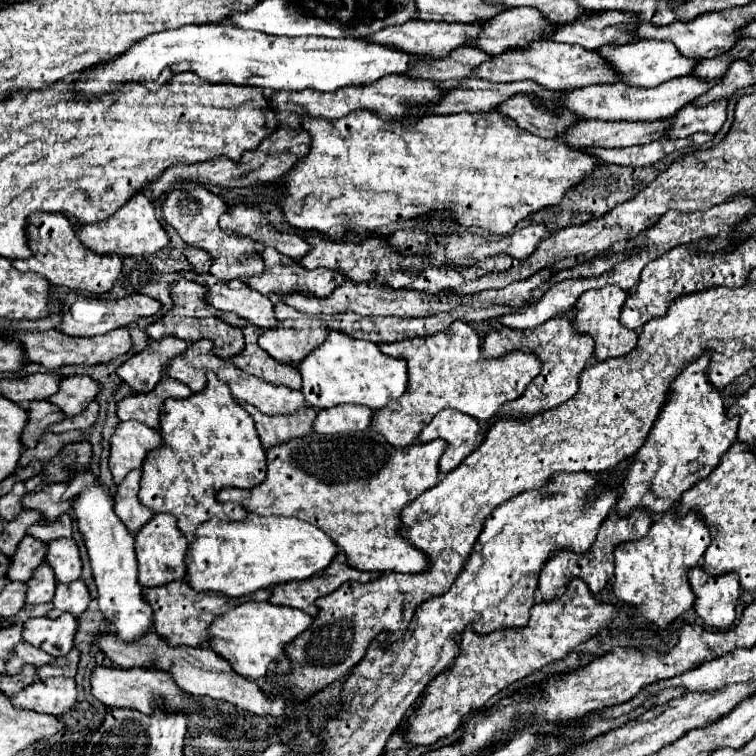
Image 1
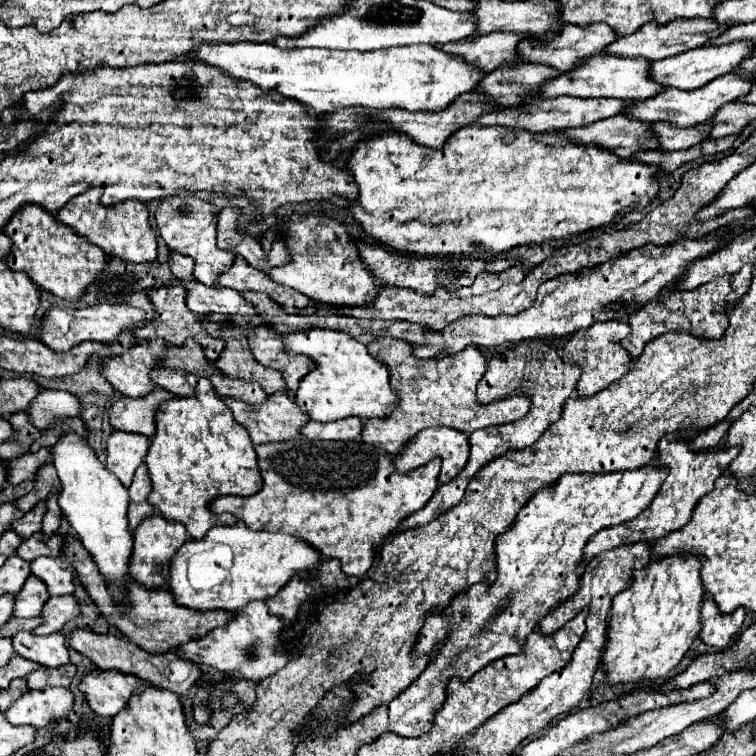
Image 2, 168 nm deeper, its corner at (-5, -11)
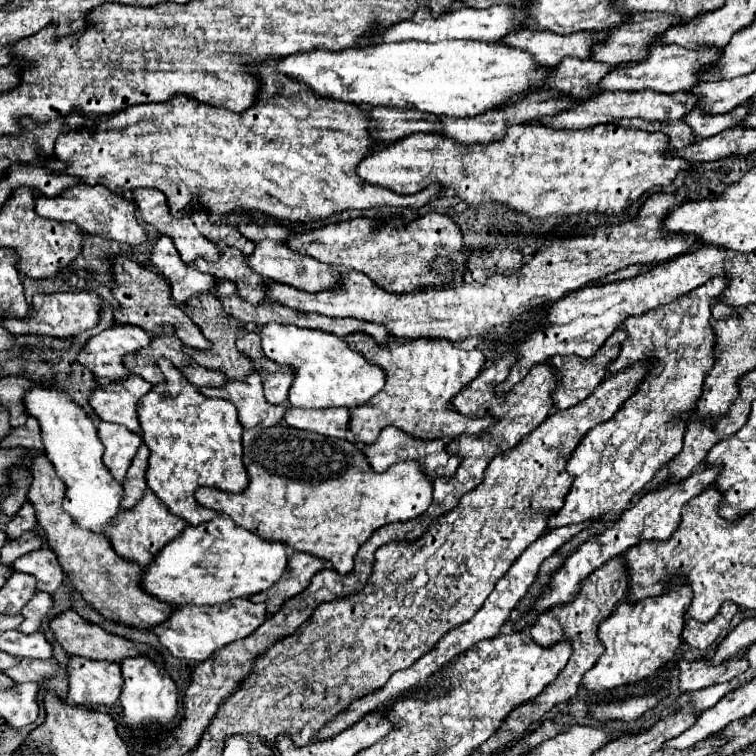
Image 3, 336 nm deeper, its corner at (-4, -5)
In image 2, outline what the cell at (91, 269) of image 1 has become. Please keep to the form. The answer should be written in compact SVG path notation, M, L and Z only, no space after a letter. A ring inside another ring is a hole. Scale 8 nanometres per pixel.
M23 205L19 211L15 211L15 215L5 225L5 235L11 239L11 251L5 257L5 263L13 271L27 273L29 279L37 283L37 287L71 303L79 301L87 285L93 283L97 275L101 275L107 261L107 255L99 247L81 235L75 235L71 227L57 223L51 213L35 205Z

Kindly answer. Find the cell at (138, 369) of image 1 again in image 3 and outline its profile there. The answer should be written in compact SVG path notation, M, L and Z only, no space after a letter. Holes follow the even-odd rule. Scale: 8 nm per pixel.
M118 323L112 329L106 329L92 337L80 351L78 361L86 365L100 383L120 383L130 375L130 371L122 363L122 357L126 353L136 353L150 341L152 335L144 329Z

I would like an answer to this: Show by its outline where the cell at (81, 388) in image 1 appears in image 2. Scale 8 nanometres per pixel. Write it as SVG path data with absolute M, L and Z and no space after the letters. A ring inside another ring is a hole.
M43 389L27 409L31 425L39 427L41 431L61 419L75 417L79 411L81 405L75 395L67 391L53 391L53 389Z

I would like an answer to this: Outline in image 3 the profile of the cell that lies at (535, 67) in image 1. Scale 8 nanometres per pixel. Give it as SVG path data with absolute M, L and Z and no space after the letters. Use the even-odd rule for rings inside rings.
M650 45L648 53L640 61L620 63L616 69L606 73L602 81L598 83L598 89L602 91L640 91L640 89L652 89L662 93L676 93L686 91L690 85L696 85L700 81L698 71L700 67L710 67L712 61L718 57L718 49L702 49L702 53L694 53L690 49L682 49L678 45Z

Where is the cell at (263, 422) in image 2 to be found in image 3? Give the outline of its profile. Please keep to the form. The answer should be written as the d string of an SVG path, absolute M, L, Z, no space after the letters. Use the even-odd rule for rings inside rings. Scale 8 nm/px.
M252 373L248 379L236 381L230 379L220 389L200 387L200 393L206 397L220 397L228 399L238 409L238 421L244 429L268 429L278 425L284 419L284 413L288 407L284 405L272 405L266 401L262 393L262 377L258 373Z

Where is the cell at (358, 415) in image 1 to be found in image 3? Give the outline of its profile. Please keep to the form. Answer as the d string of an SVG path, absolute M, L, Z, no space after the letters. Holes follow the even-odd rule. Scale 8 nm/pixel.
M294 409L286 411L286 423L294 429L322 433L324 437L346 437L350 425L348 409Z

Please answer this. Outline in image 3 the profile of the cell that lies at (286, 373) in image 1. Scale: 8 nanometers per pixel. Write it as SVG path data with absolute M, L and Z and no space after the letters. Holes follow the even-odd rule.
M214 295L194 297L194 299L186 301L186 305L180 305L180 307L182 307L182 311L188 313L188 317L202 329L202 333L212 341L212 347L210 347L208 351L196 351L196 349L184 347L184 351L186 351L198 365L202 365L202 367L206 367L206 369L220 369L220 371L224 371L230 379L244 379L244 377L248 377L250 373L256 373L254 361L236 349L236 340L238 337L242 337L244 333L255 331L257 328L255 323L244 323L244 321L234 319L232 315L228 315L228 313L224 311L220 299L214 297Z

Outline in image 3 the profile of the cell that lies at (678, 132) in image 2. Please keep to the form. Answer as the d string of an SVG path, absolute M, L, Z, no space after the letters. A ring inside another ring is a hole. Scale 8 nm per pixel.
M744 105L732 109L730 113L724 113L724 115L706 115L706 113L698 113L698 109L692 109L684 117L684 123L690 125L694 137L702 139L702 137L712 137L712 135L716 135L724 129L730 129L730 127L738 125L744 115L746 115Z

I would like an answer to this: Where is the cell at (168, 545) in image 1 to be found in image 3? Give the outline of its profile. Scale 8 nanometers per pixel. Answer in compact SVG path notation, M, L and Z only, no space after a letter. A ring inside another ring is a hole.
M148 489L146 495L142 497L142 501L138 505L134 505L134 509L120 511L118 517L104 531L110 537L110 543L120 557L124 557L140 567L148 567L154 561L154 553L160 553L160 549L164 545L174 541L182 533L184 527L186 527L186 521L168 513L164 503Z

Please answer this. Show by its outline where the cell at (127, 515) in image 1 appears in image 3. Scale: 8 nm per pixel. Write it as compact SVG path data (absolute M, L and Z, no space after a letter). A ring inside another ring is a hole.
M140 445L130 469L128 469L128 479L122 483L124 485L124 499L122 499L122 509L128 511L132 509L146 493L148 483L146 483L146 469L148 469L148 447Z

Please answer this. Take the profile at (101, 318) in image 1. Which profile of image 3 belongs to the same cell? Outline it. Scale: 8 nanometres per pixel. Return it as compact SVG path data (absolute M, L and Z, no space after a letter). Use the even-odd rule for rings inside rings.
M52 293L52 295L34 295L32 299L32 309L28 317L24 319L14 319L14 317L4 317L2 323L6 325L8 331L14 335L48 335L48 337L74 337L78 333L84 333L92 327L98 325L100 321L100 311L102 311L102 297L96 293Z

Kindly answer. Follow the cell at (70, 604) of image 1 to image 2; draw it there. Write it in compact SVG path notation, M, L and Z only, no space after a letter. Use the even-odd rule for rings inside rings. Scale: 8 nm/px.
M73 595L49 597L43 607L43 623L33 631L35 635L51 635L61 631L61 627L79 615L79 603Z

